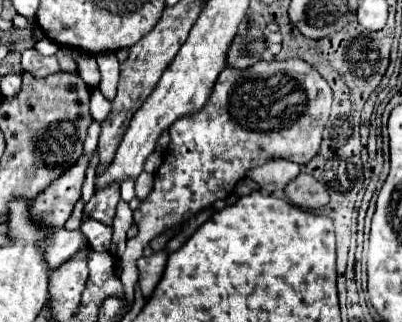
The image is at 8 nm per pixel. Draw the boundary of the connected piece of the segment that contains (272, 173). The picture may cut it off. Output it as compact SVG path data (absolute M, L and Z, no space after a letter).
M272 159L270 163L250 169L248 177L256 181L260 189L264 189L266 193L274 193L276 189L284 189L288 181L292 181L298 173L300 173L300 165L284 159Z

